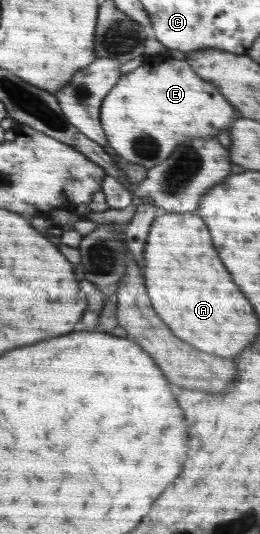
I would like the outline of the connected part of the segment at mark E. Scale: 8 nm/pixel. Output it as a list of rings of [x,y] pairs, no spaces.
[[[164,54],[146,57],[143,64],[134,71],[121,74],[114,89],[103,99],[100,108],[101,124],[109,141],[108,150],[149,170],[168,159],[176,145],[180,145],[186,137],[196,135],[196,139],[210,139],[216,137],[222,129],[230,127],[236,119],[234,107],[222,97],[222,93],[212,83],[202,81],[200,77],[188,67],[186,60],[172,59]]]

